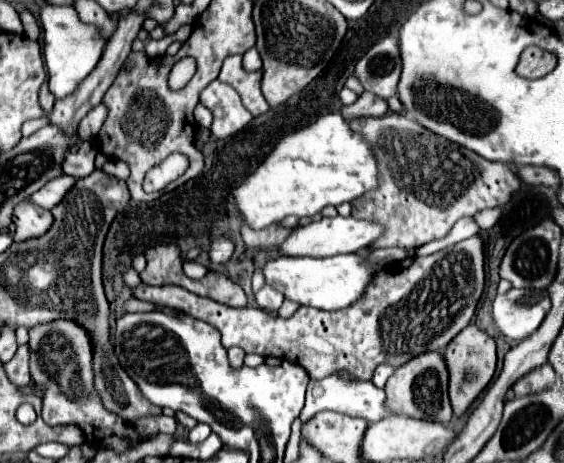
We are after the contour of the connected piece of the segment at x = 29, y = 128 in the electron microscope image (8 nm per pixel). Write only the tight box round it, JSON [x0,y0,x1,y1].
[21,117,49,137]

